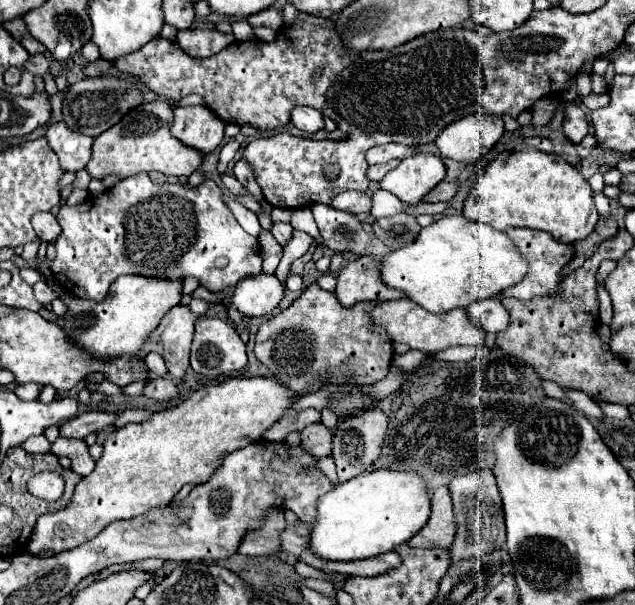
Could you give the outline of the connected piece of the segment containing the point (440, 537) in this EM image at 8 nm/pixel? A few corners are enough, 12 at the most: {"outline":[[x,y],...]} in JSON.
{"outline":[[446,486],[430,492],[428,524],[408,540],[414,548],[448,548],[456,536]]}

